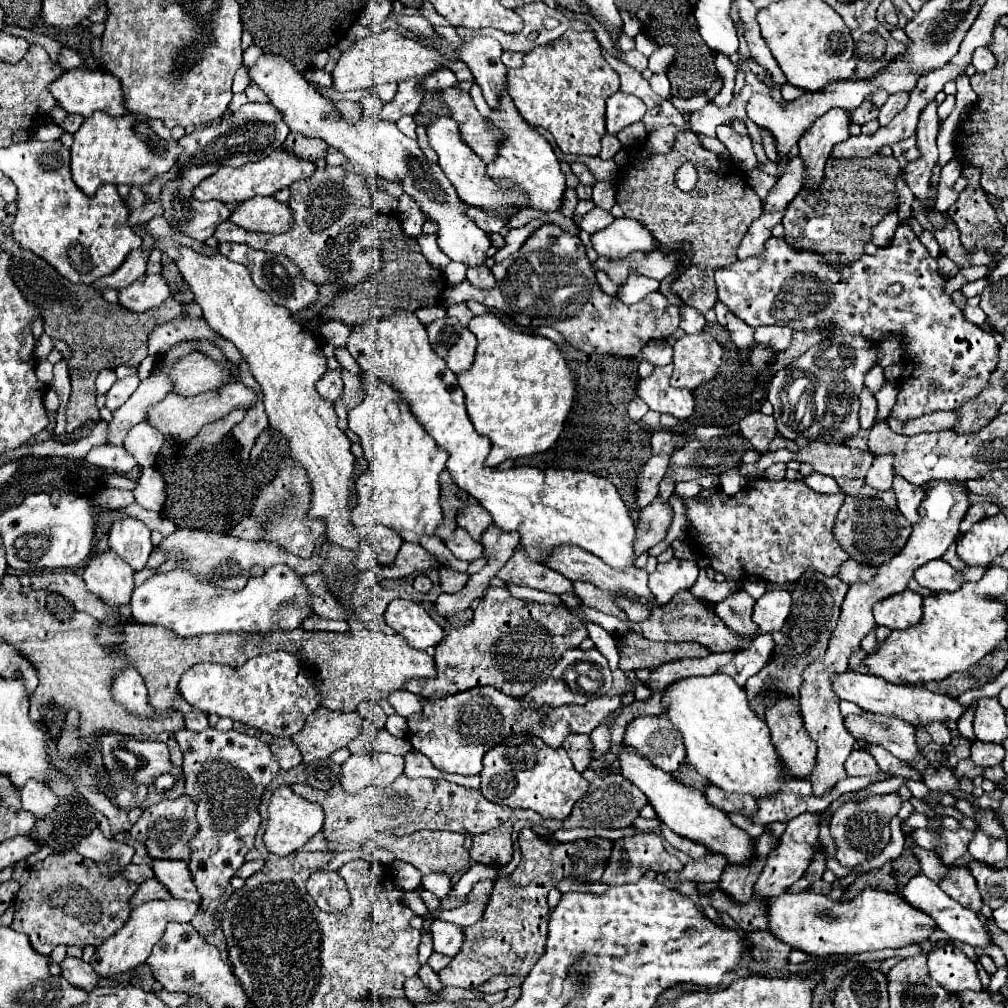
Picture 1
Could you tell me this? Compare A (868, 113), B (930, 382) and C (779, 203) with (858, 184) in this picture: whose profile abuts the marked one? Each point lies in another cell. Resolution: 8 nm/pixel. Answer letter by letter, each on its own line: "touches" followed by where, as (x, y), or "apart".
A: apart
B: touches (820, 253)
C: touches (794, 196)

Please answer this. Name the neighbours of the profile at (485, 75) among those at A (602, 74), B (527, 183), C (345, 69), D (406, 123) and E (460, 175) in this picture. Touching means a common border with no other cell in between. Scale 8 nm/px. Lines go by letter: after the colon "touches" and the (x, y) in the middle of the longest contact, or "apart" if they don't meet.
A: touches (507, 79)
B: touches (499, 100)
C: touches (468, 68)
D: apart
E: apart

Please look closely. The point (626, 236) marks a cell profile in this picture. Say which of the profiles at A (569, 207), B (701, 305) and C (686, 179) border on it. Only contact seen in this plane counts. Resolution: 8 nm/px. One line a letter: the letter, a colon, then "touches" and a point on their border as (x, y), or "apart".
A: apart
B: touches (646, 227)
C: apart

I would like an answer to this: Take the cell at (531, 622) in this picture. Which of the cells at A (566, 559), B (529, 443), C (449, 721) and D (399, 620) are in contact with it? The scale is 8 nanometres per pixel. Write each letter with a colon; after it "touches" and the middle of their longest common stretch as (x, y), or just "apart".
A: apart
B: apart
C: touches (474, 687)
D: touches (439, 624)

